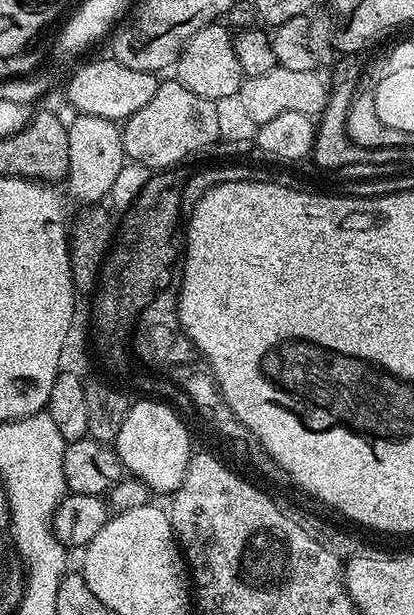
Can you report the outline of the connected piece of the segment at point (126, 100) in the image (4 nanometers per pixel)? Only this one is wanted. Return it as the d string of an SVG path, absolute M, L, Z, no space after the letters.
M105 56L98 62L89 62L86 66L78 65L68 76L67 83L69 87L66 88L65 94L69 97L70 104L77 109L78 115L90 114L120 123L135 112L139 112L139 108L143 108L143 104L147 104L147 100L155 96L159 78L156 73L127 68L111 56Z

